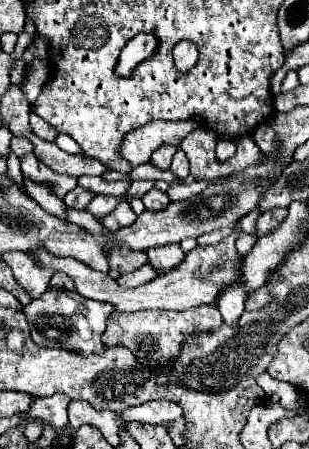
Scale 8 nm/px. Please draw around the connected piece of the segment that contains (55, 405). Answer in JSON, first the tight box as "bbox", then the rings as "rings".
{"bbox":[18,394,70,428],"rings":[[[62,394],[34,400],[32,406],[26,410],[28,414],[24,416],[24,420],[18,426],[26,424],[30,418],[40,418],[40,420],[46,420],[48,424],[52,424],[54,428],[64,428],[68,422],[68,412],[66,412],[68,402],[70,402],[68,396],[62,396]]]}

